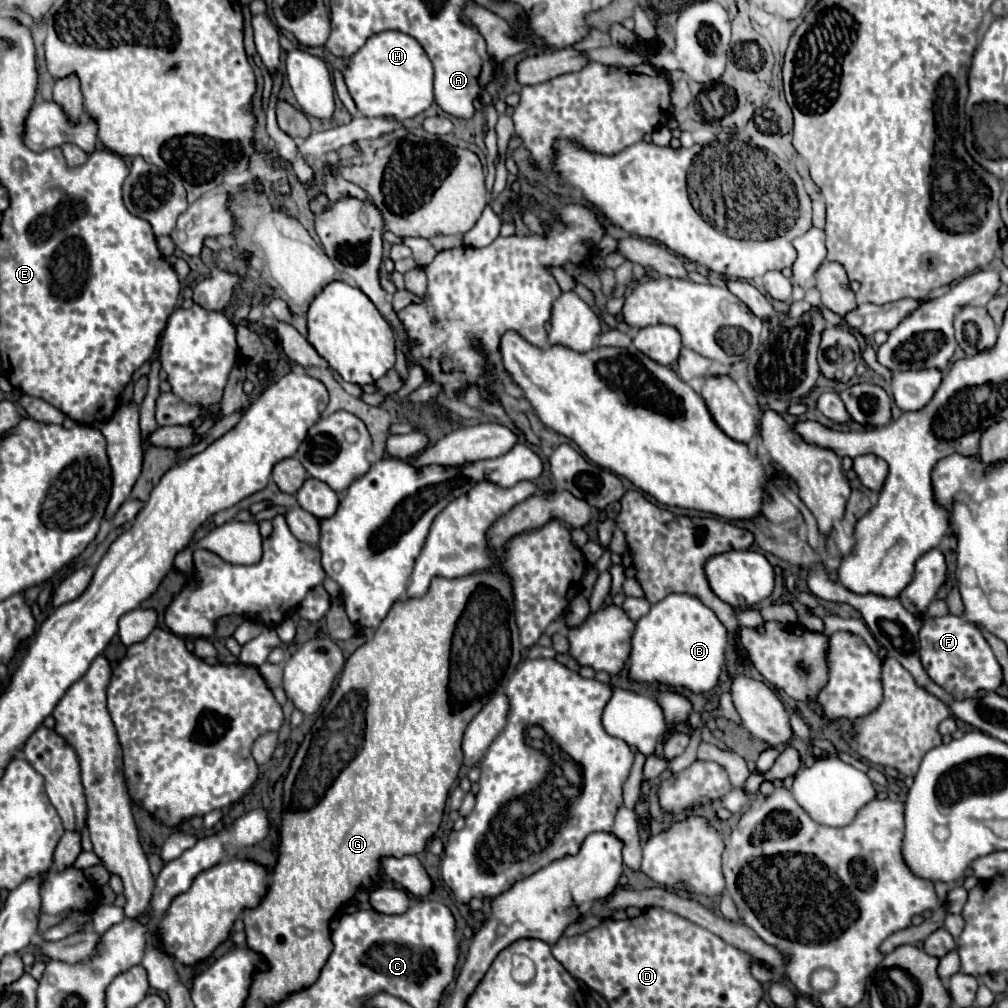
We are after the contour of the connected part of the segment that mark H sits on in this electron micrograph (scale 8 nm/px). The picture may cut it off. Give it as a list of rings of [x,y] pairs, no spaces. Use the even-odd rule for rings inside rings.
[[[403,32],[373,34],[365,46],[347,60],[345,84],[359,112],[367,118],[415,118],[433,104],[433,66],[421,44]]]

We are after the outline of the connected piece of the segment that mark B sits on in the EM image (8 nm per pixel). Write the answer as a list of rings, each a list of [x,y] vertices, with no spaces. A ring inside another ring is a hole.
[[[669,594],[651,606],[649,614],[637,620],[631,638],[629,682],[663,684],[671,688],[685,688],[693,694],[713,690],[723,666],[727,646],[725,628],[695,596]]]

